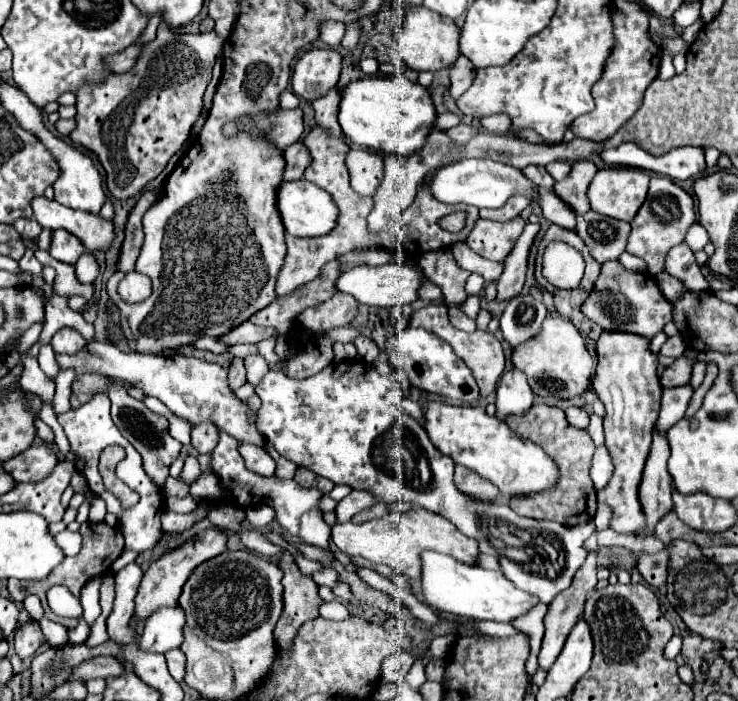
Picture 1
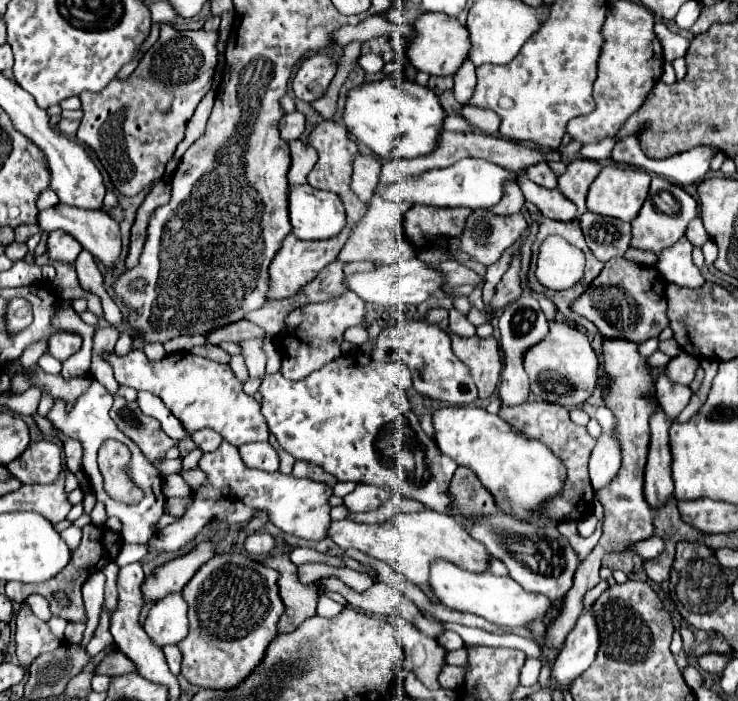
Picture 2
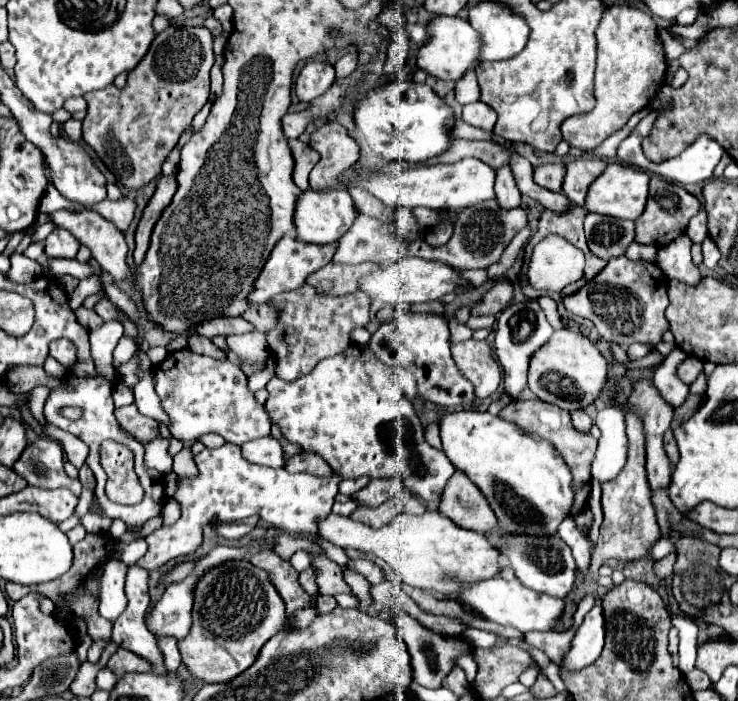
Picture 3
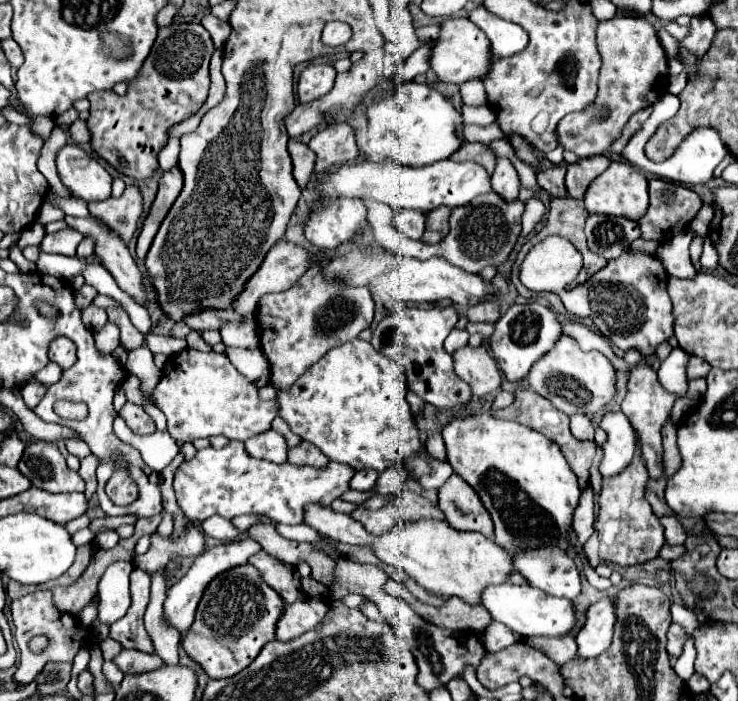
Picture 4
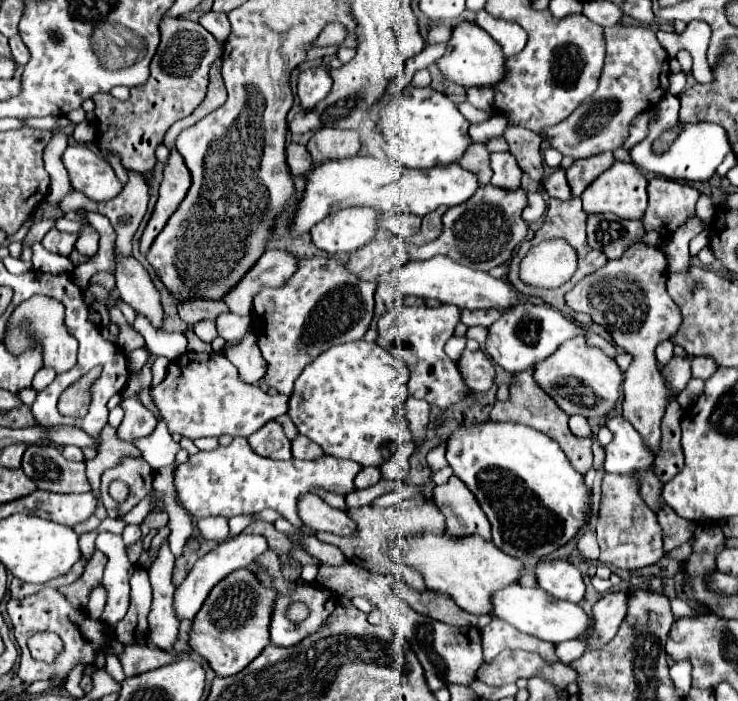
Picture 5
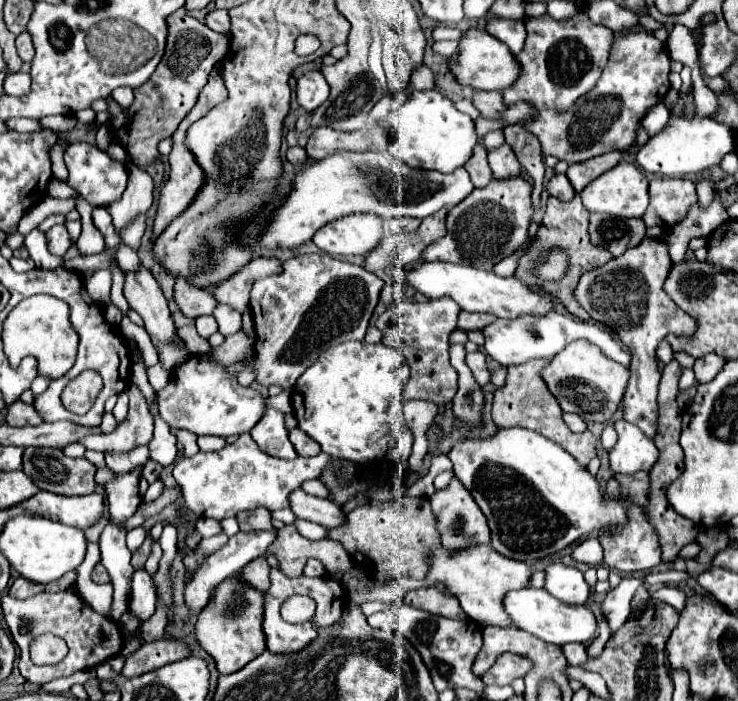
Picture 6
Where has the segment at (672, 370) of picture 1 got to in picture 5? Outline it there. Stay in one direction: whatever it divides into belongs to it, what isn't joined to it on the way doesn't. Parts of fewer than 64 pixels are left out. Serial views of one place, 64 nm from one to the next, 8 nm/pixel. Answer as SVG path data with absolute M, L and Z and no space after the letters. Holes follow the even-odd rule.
M692 358L692 376L708 380L708 376L714 374L718 366L714 364L712 358Z

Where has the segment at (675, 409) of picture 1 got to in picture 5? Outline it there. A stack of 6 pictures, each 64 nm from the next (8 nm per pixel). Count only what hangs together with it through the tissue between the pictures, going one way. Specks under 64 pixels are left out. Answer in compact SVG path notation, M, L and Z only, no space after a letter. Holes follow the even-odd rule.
M674 356L664 368L662 368L662 376L664 382L674 390L674 392L682 392L690 380L690 360L682 358L682 356Z

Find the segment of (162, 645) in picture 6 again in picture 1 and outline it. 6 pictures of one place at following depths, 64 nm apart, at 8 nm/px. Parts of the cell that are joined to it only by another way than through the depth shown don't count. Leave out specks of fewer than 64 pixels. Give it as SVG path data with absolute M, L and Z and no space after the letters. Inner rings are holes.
M98 656L98 658L90 658L84 660L82 664L72 668L72 674L68 678L70 680L92 680L92 678L112 678L112 676L120 676L124 672L122 664L118 658L112 656Z

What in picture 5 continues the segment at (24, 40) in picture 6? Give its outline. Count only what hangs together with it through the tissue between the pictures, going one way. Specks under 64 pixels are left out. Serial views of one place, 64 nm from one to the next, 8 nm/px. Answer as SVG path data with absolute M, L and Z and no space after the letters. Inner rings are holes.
M12 36L12 38L8 40L8 44L10 44L10 50L12 50L12 58L14 58L14 62L18 64L18 68L22 68L22 66L30 60L28 48L22 44L22 40L18 40L18 36Z

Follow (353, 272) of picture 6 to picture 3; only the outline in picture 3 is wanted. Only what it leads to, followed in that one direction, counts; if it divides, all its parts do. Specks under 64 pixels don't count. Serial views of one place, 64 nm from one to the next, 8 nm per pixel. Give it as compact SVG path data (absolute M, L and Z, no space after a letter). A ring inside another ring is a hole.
M304 284L294 292L280 294L270 300L280 310L280 320L274 330L268 332L268 346L276 358L276 376L282 380L298 380L314 370L314 366L342 352L350 344L350 330L366 326L370 316L370 300L364 292L352 292L344 296L318 296L312 286Z

